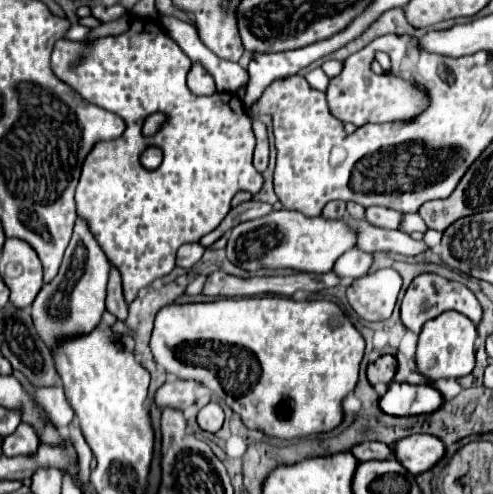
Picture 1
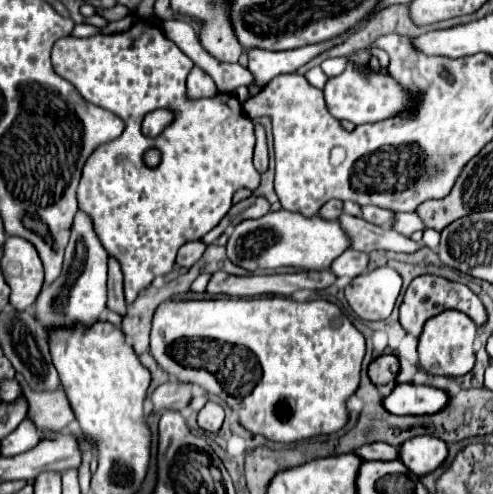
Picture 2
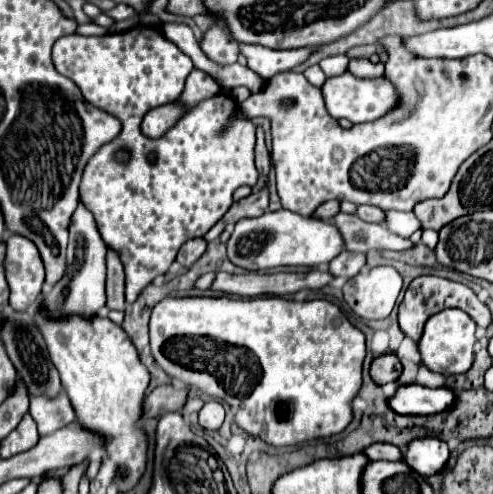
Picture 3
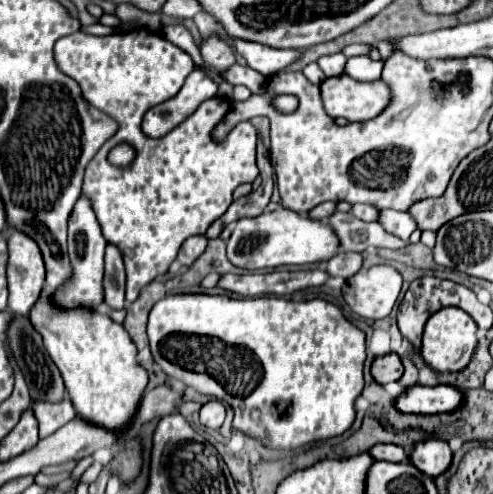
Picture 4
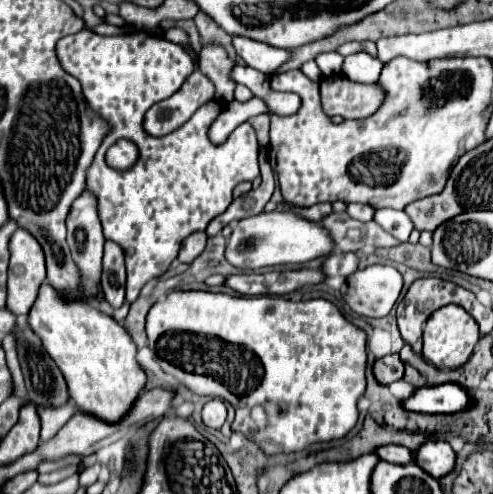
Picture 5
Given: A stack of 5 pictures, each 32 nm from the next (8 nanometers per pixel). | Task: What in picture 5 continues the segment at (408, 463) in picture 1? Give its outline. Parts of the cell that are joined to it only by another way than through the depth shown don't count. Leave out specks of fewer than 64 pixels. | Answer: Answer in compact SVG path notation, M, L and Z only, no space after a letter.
M428 442L416 450L416 464L420 464L430 476L442 478L454 470L456 452L450 444L442 446L442 442Z

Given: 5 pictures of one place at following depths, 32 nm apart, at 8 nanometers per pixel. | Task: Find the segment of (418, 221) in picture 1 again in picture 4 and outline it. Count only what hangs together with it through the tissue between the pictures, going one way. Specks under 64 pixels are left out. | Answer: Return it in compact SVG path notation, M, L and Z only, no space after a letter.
M380 210L378 214L378 222L382 224L382 228L398 238L402 238L404 242L408 242L410 234L416 230L416 222L412 220L412 216L408 212L398 212L398 210Z

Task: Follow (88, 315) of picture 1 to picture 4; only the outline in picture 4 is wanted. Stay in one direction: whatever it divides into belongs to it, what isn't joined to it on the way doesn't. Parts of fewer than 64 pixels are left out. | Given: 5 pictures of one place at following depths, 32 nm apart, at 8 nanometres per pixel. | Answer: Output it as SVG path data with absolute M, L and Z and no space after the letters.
M80 196L70 218L68 218L68 254L72 260L74 276L64 288L54 290L54 300L64 306L64 308L74 308L74 306L90 306L96 308L98 304L104 302L104 292L102 292L102 276L104 276L104 248L106 240L102 236L96 212L92 208L92 202L88 196Z

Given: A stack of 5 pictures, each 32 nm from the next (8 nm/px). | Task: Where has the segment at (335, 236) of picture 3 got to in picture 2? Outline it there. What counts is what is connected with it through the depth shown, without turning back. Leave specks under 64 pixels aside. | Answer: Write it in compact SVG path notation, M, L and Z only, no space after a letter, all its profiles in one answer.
M278 210L268 212L256 220L244 220L236 224L232 236L228 238L228 258L232 264L244 270L258 270L258 268L280 268L280 266L294 266L306 270L322 270L330 268L332 260L338 258L344 250L348 250L350 242L344 230L336 220L326 222L318 216L306 218L298 212Z

